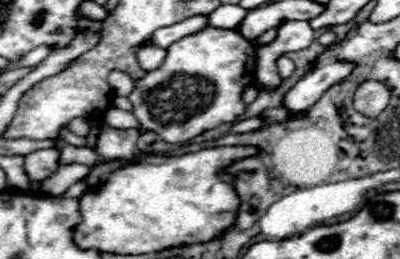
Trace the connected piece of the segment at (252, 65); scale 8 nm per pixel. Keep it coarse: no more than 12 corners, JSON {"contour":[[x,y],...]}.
{"contour":[[208,26],[128,96],[142,130],[186,144],[236,118],[256,50]]}

